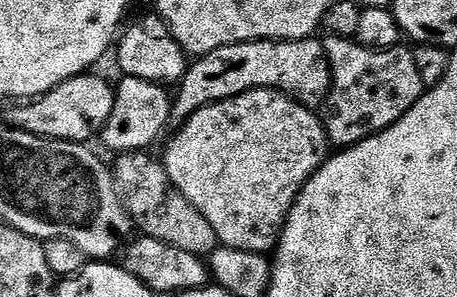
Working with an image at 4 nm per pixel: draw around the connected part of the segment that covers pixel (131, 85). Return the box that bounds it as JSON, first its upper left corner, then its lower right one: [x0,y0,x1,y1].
[100,75,172,153]

